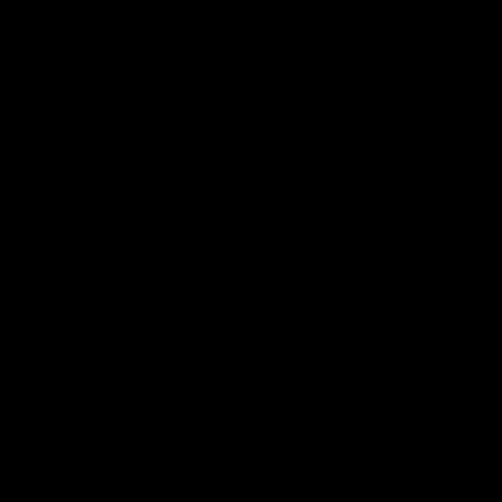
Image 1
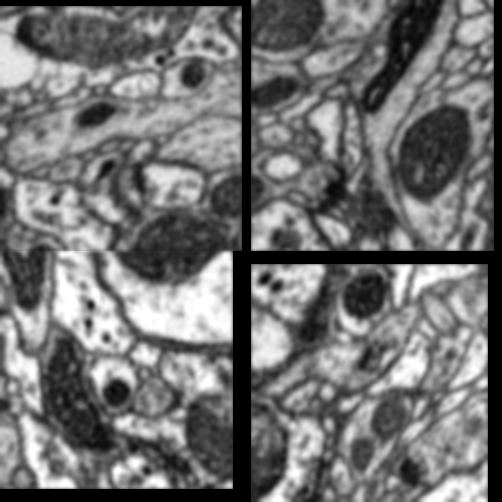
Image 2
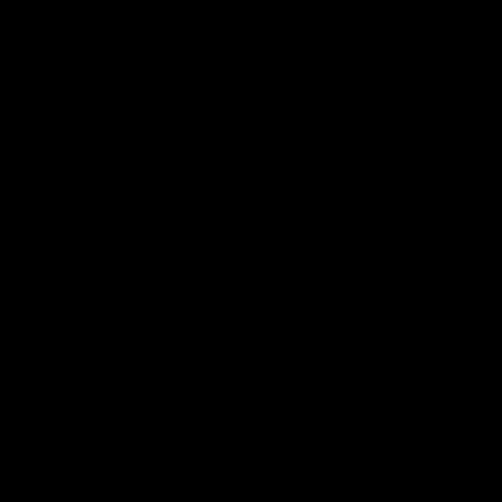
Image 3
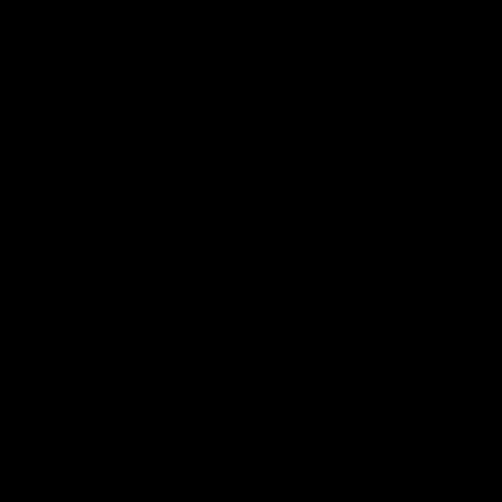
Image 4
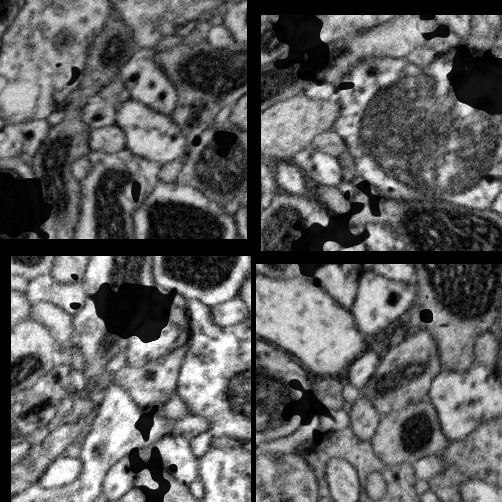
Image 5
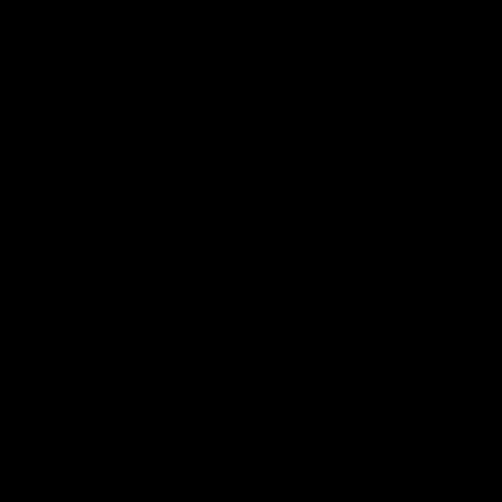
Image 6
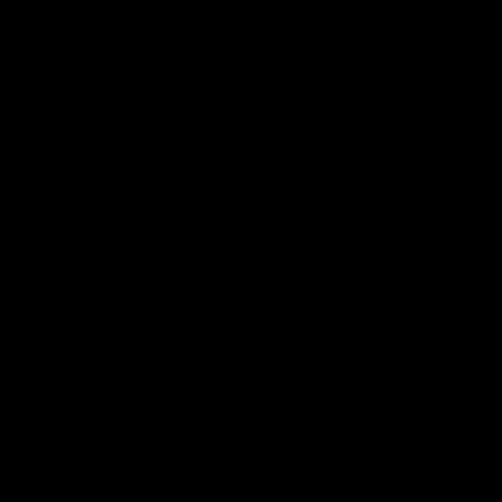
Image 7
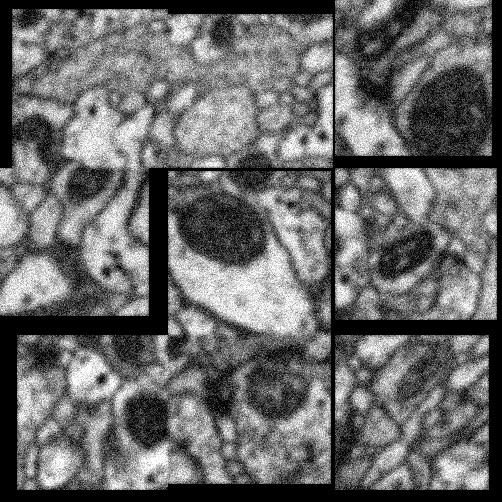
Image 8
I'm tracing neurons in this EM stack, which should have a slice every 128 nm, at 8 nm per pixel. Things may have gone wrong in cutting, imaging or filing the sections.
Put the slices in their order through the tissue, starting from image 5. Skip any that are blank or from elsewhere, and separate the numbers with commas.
5, 2, 8

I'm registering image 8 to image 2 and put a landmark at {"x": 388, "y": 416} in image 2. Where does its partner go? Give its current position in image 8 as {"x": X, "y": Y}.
{"x": 431, "y": 355}

